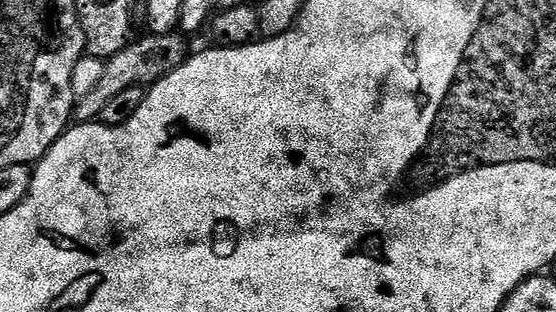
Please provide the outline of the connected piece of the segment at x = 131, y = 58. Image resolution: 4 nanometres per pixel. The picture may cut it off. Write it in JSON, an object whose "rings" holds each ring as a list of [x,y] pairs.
{"rings":[[[147,33],[145,37],[135,37],[126,43],[124,49],[116,52],[116,56],[105,59],[104,76],[96,83],[96,88],[92,88],[92,92],[88,92],[88,96],[77,99],[73,117],[75,123],[85,124],[101,119],[106,105],[116,96],[120,96],[120,92],[128,92],[128,88],[133,86],[143,88],[153,86],[155,82],[168,76],[176,68],[180,68],[180,64],[184,64],[192,53],[192,47],[186,43],[189,41],[181,33]]]}

